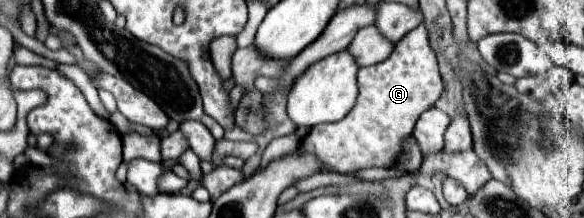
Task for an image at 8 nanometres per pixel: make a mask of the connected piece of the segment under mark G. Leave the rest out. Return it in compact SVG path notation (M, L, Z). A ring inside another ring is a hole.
M425 23L409 31L385 61L359 69L357 85L359 95L353 109L337 123L311 127L299 145L299 151L315 155L333 173L351 175L369 167L389 169L395 165L403 151L403 141L413 133L419 115L439 99L443 83Z

